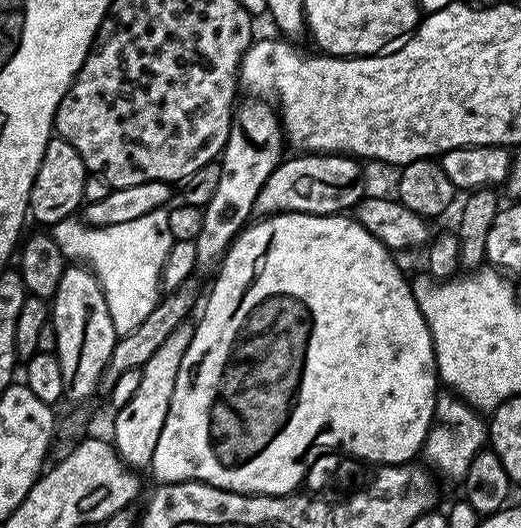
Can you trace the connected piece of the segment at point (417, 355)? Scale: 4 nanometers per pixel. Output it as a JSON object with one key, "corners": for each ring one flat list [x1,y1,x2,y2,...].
{"corners":[[279,212,276,216,248,223,223,255,214,277,211,297,203,308,203,317,195,324,193,342,189,342,189,350,185,350,185,358,181,358,177,386,173,386,173,402,169,402,169,414,165,414,165,426,161,426,161,438,157,438,157,450,153,450,149,465,149,472,156,476,154,479,160,484,200,480,209,486,234,492,286,496,294,493,298,489,295,487,311,474,331,476,345,473,351,476,367,472,366,479,373,482,377,480,381,466,414,461,422,453,423,443,431,429,435,397,440,391,441,381,435,371,431,331,419,309,416,293,411,293,402,270,391,256,394,256,392,249,373,238,365,226,347,214,314,216]]}

